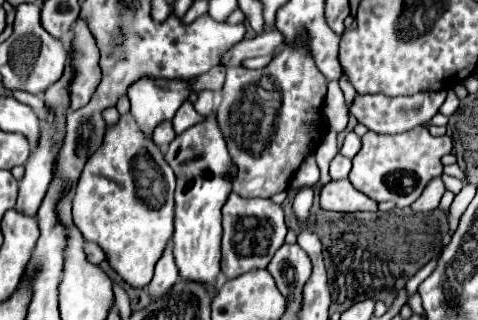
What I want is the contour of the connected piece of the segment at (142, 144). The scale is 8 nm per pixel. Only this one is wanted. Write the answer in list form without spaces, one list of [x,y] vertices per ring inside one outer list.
[[[130,114],[120,116],[116,126],[108,126],[106,140],[100,152],[94,152],[94,158],[90,158],[86,168],[82,170],[72,202],[72,222],[82,232],[86,242],[96,242],[102,248],[110,268],[132,288],[146,288],[150,284],[154,266],[172,238],[174,186],[176,178],[172,168],[166,164],[164,154],[150,138],[142,136],[142,132],[134,128],[134,120],[130,120]]]

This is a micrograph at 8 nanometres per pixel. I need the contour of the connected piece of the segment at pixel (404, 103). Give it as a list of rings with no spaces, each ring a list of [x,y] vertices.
[[[446,90],[440,92],[420,92],[418,96],[356,96],[354,104],[350,106],[350,114],[356,116],[360,124],[364,124],[368,130],[378,134],[400,134],[406,130],[412,130],[424,122],[430,122],[432,116],[440,110],[442,102],[446,100]]]

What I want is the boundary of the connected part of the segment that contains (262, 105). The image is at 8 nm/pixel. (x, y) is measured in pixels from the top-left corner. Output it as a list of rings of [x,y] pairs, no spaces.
[[[308,34],[280,48],[280,54],[260,70],[226,68],[226,82],[214,118],[236,166],[232,192],[246,198],[270,198],[284,192],[300,164],[316,152],[322,132],[322,106],[328,80],[320,74],[308,48]]]

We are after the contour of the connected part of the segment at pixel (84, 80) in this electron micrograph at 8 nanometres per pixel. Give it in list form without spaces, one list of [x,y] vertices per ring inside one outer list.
[[[76,20],[72,36],[74,44],[70,44],[70,48],[74,48],[74,64],[78,64],[78,76],[70,86],[70,108],[78,110],[90,102],[102,74],[98,68],[98,46],[94,44],[94,36],[90,36],[84,20]]]

